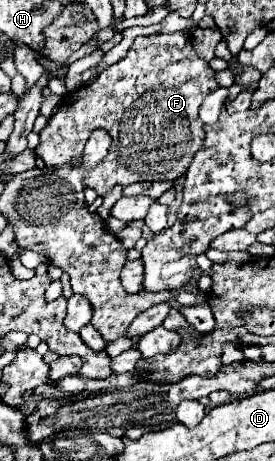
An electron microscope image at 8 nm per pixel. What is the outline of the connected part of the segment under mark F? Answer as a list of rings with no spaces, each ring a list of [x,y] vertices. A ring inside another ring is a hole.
[[[185,33],[137,37],[121,61],[101,71],[101,75],[93,83],[83,85],[77,91],[65,95],[59,111],[53,113],[47,125],[41,129],[39,133],[41,143],[37,145],[35,153],[45,161],[45,165],[57,167],[59,163],[67,163],[79,157],[89,133],[97,127],[103,127],[109,131],[113,143],[103,165],[95,167],[95,171],[89,171],[87,179],[83,179],[85,187],[91,187],[97,191],[97,195],[103,195],[107,189],[111,189],[117,183],[131,185],[137,181],[161,181],[161,179],[175,181],[187,171],[193,155],[203,145],[205,131],[199,119],[199,107],[213,89],[217,89],[215,71],[207,65],[207,61],[203,61],[195,53]]]

